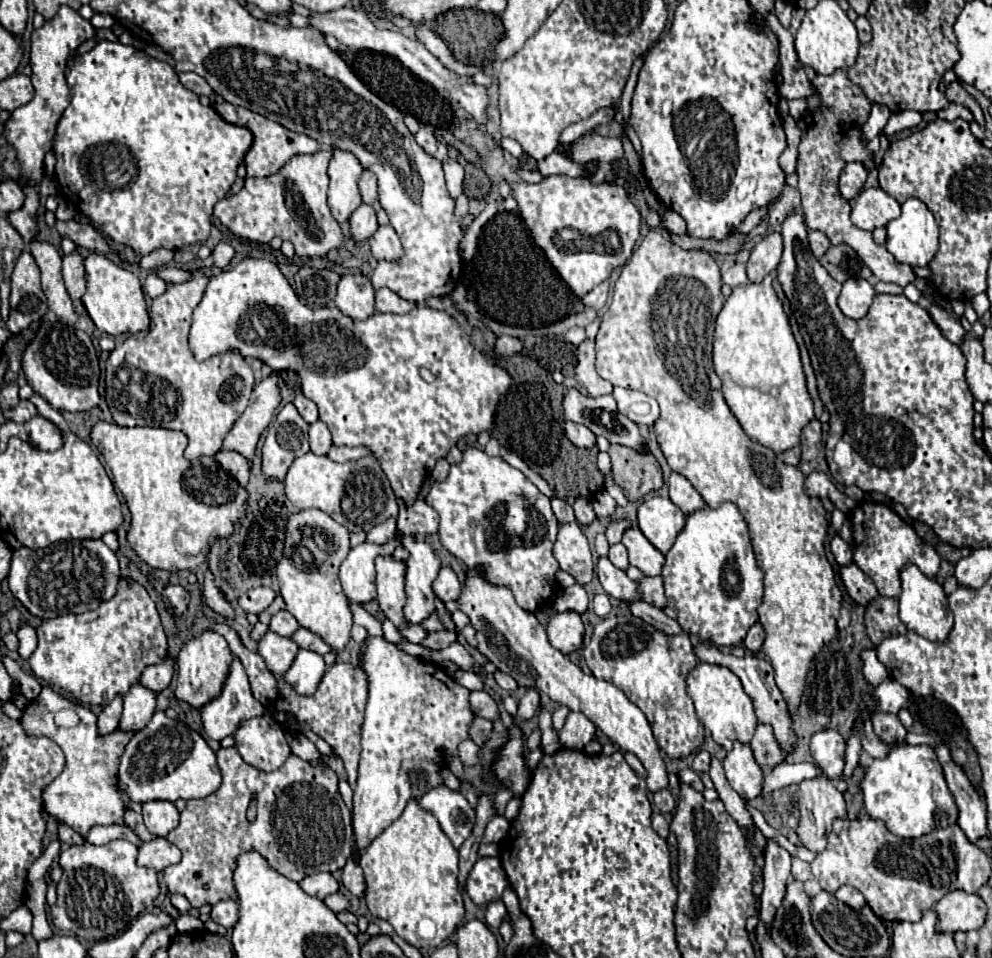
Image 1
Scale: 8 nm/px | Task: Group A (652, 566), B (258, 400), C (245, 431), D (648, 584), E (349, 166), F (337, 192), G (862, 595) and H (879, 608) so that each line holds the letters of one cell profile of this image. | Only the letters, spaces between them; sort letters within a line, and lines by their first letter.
A
B C
D
E F
G
H

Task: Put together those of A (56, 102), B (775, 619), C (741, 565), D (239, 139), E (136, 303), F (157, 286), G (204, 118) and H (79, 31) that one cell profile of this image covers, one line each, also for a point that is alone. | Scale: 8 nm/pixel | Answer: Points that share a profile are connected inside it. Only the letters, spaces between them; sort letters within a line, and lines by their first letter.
A H
B
C
D G
E
F

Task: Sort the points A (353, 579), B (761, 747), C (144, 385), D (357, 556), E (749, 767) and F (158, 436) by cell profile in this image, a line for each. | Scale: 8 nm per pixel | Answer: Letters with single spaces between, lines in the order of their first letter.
A D
B
C
E
F

